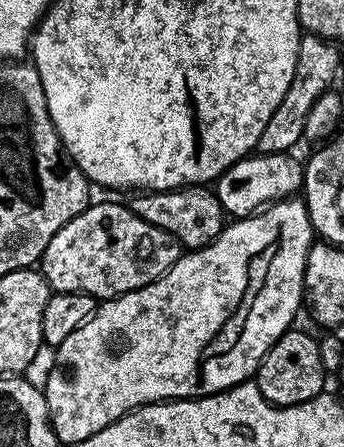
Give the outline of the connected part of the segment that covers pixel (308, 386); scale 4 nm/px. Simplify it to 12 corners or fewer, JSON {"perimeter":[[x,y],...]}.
{"perimeter":[[282,333],[256,384],[274,406],[323,393],[319,339]]}

